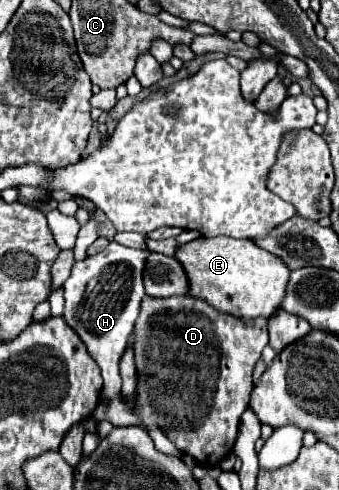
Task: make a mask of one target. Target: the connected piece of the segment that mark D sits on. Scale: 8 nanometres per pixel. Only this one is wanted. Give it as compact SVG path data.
M145 295L141 311L135 321L135 363L137 363L137 391L133 401L125 401L125 407L139 415L147 427L159 427L181 453L195 457L199 465L213 467L233 451L239 419L249 407L249 395L253 391L251 373L268 344L268 319L259 317L241 321L227 313L217 311L205 299L185 297L151 297Z

